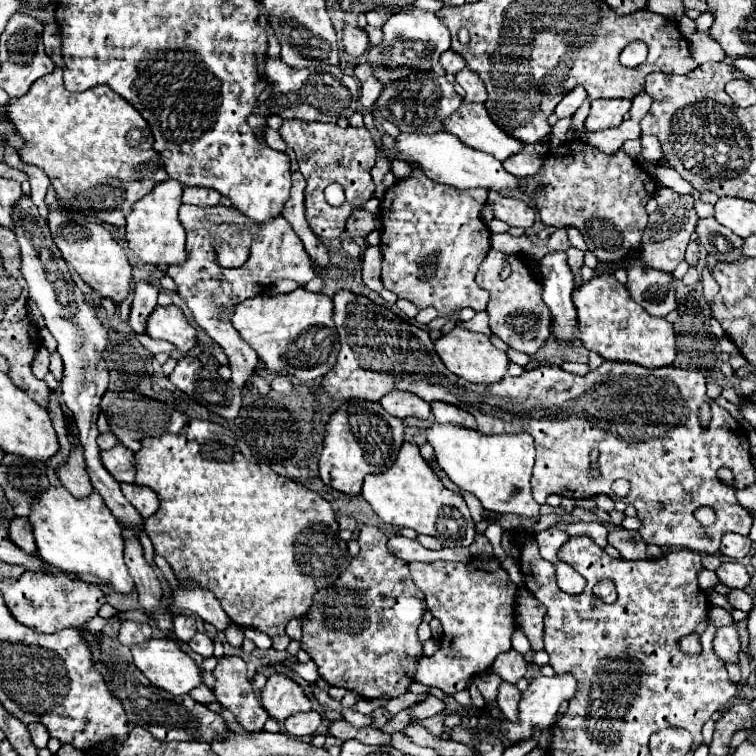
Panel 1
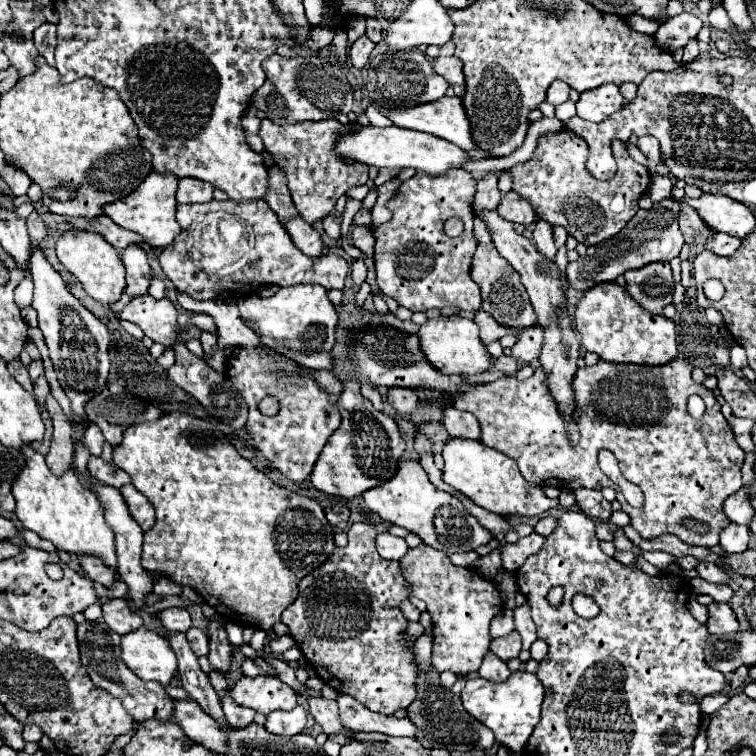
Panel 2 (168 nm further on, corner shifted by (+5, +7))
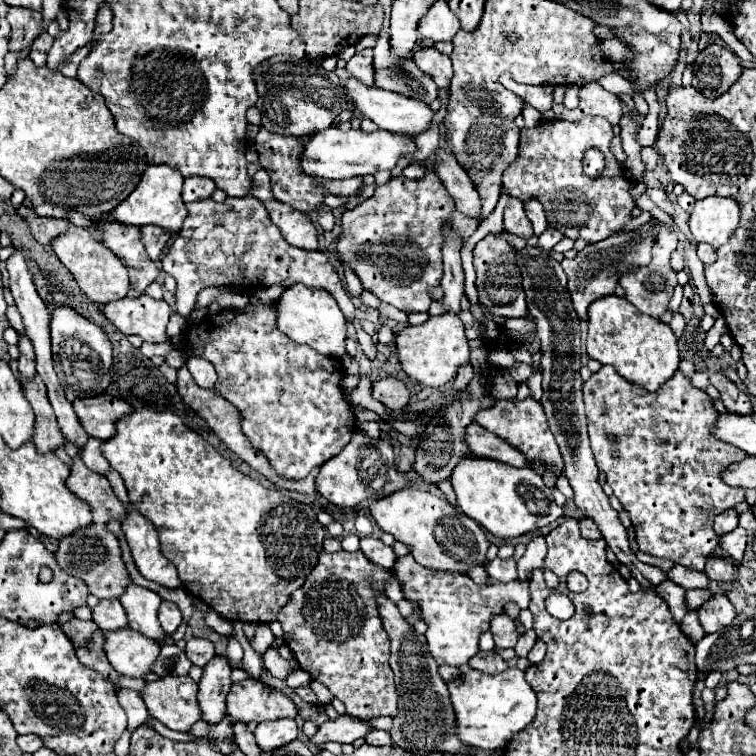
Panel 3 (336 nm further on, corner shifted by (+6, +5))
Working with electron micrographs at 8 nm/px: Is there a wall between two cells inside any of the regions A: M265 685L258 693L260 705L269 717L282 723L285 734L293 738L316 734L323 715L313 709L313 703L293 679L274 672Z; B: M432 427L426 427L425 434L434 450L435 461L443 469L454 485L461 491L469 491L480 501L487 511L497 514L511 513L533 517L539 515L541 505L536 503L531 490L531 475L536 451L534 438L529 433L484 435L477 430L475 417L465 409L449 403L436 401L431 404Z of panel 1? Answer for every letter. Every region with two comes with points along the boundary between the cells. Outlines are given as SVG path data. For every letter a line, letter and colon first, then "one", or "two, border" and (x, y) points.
A: two, border (313, 709), (291, 714), (282, 723)
B: two, border (432, 421), (434, 420), (442, 424), (454, 423), (457, 426), (476, 429)

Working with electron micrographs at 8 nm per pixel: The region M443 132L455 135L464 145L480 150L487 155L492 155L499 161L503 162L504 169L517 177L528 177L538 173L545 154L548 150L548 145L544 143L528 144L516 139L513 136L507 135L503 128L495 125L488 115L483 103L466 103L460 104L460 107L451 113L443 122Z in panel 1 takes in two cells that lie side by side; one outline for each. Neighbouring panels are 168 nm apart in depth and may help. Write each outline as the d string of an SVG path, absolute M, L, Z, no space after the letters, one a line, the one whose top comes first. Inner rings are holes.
M483 103L460 104L443 122L443 132L455 135L464 145L492 155L499 161L518 154L525 143L507 135L503 128L495 125Z
M540 142L525 145L522 151L518 151L518 154L511 155L504 160L504 169L519 178L534 175L542 167L547 150L548 145Z

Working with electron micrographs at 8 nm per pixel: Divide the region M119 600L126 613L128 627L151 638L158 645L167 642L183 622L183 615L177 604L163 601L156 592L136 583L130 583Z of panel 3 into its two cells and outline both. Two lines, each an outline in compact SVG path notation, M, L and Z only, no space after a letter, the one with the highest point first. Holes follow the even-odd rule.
M130 583L119 600L126 613L129 628L151 638L158 645L167 642L169 636L161 628L157 617L162 597L152 590Z
M162 601L158 608L157 617L161 628L166 632L167 636L173 634L183 622L183 615L180 608L171 601Z

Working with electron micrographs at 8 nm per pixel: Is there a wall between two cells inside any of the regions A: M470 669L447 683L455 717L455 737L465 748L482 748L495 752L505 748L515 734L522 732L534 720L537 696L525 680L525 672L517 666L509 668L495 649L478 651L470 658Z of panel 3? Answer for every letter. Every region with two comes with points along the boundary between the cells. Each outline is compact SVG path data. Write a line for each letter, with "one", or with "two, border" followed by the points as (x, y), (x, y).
A: two, border (508, 668), (497, 673), (486, 673), (477, 669), (471, 669)

